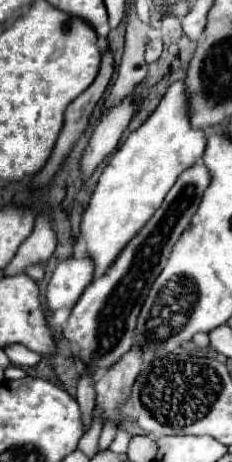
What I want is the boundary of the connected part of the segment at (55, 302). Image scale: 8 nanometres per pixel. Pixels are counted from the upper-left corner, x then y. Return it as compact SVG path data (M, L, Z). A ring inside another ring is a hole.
M70 256L68 260L62 260L48 282L48 308L58 310L62 306L74 306L92 278L94 262L88 256L82 256L80 260Z

